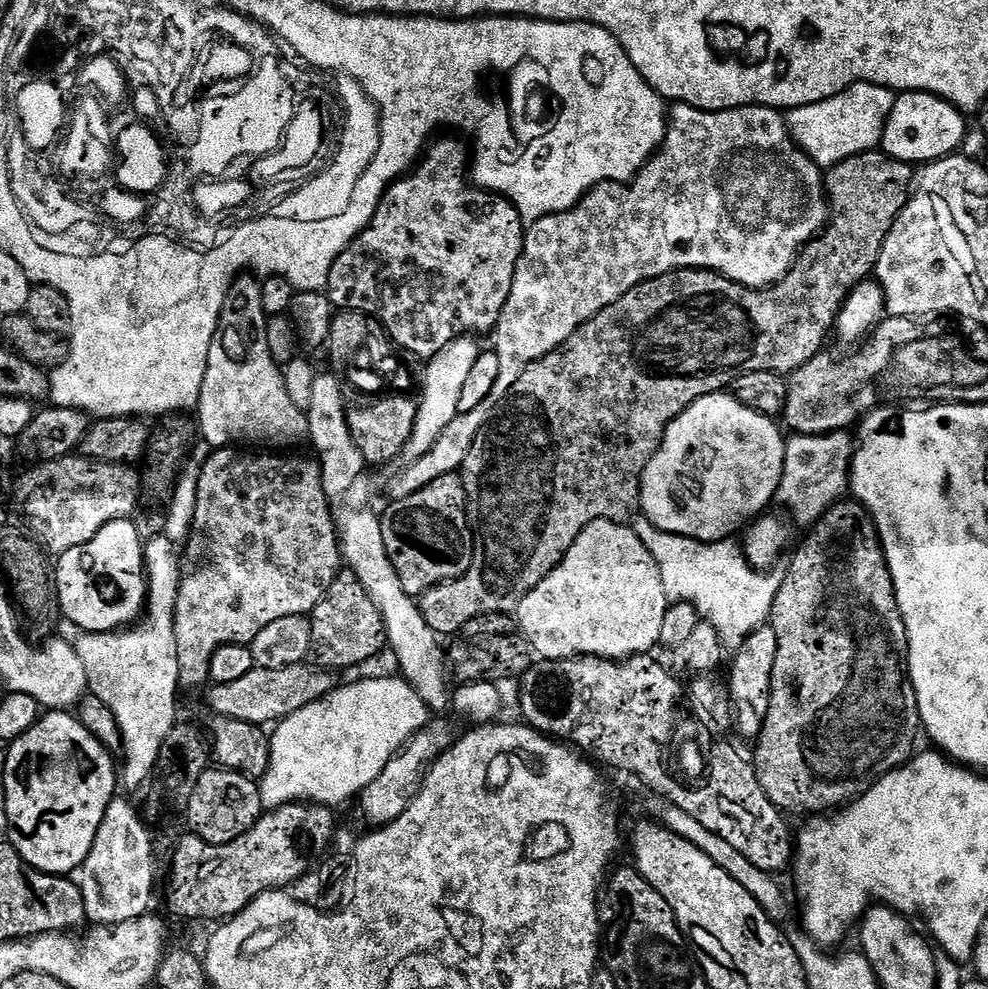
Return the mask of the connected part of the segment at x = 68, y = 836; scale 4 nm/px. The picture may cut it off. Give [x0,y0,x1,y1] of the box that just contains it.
[2,710,118,877]

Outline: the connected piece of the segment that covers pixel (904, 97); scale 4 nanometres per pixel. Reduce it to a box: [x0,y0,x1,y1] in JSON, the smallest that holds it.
[882,92,964,166]

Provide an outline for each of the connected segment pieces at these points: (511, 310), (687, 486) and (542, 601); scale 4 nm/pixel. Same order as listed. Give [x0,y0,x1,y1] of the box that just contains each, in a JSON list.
[[491,104,830,402],[638,391,785,543],[516,520,666,662]]

